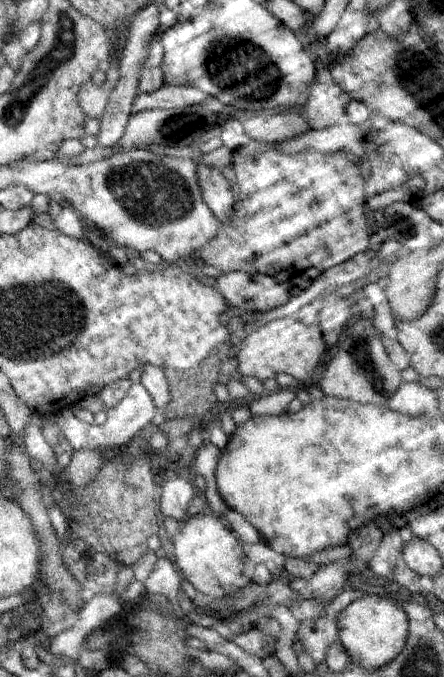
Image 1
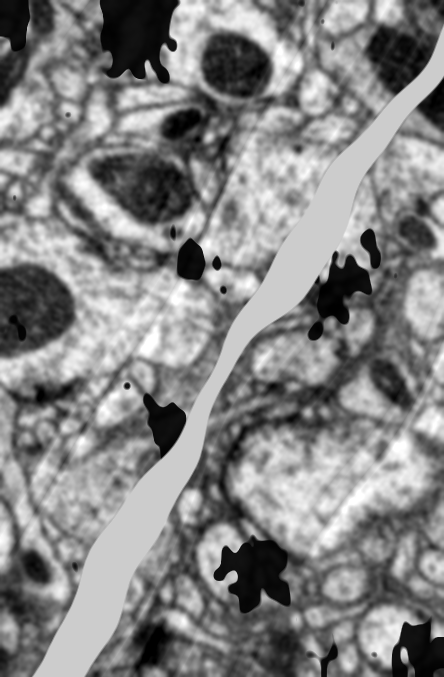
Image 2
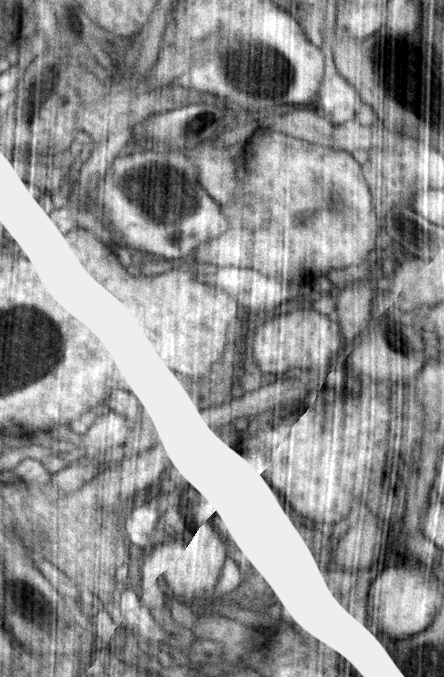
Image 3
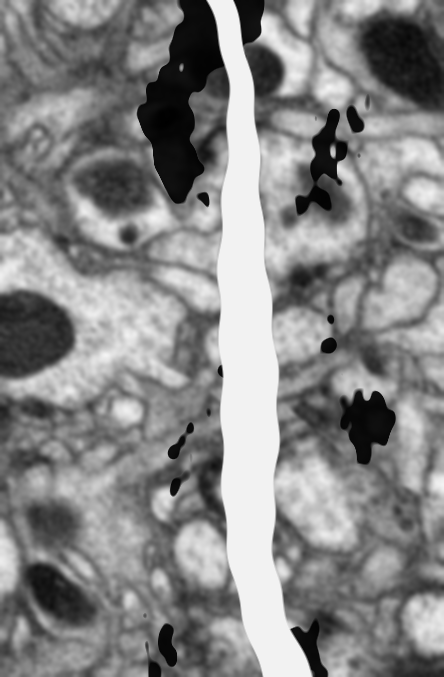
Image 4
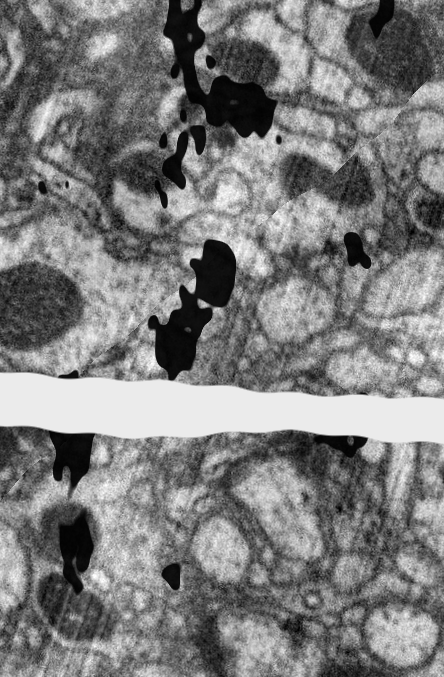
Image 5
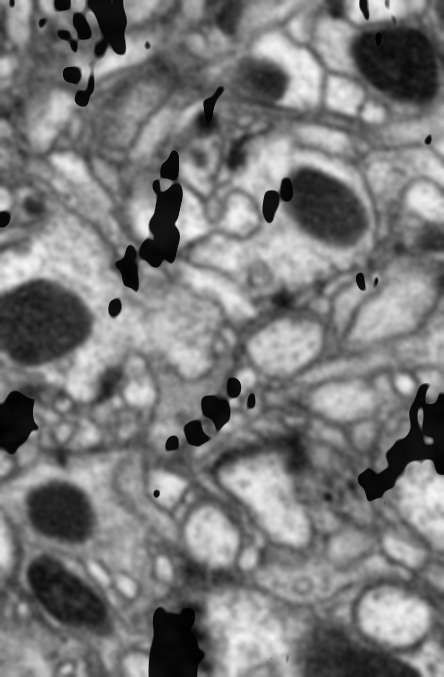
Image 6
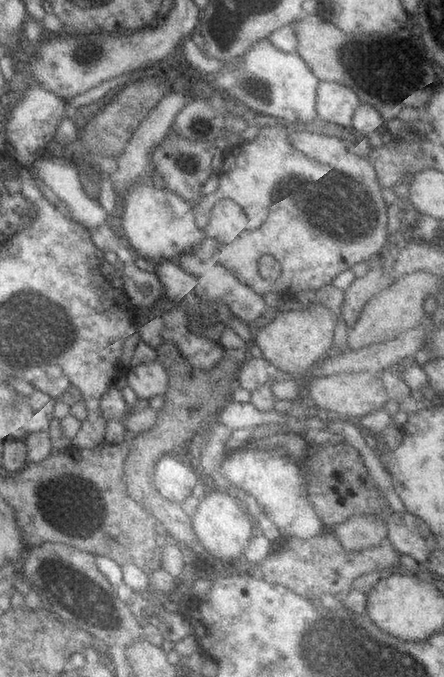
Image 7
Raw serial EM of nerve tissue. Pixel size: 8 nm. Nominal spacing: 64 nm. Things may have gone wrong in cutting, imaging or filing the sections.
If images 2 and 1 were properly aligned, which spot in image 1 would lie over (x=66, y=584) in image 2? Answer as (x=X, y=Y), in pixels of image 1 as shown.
(x=84, y=595)

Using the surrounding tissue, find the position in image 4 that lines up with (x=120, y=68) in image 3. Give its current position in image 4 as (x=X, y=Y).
(x=84, y=63)

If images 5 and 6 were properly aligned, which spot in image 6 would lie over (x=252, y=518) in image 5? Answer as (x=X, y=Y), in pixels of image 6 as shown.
(x=242, y=509)

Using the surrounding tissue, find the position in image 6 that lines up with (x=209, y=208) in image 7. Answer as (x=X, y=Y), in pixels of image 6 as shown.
(x=218, y=201)

